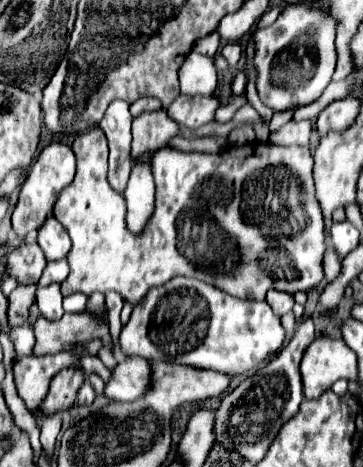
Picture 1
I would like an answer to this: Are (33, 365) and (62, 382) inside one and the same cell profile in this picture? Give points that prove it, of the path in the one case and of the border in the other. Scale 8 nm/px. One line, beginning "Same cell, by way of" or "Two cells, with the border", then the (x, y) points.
Two cells, with the border (45, 415), (41, 411), (41, 403), (43, 403), (45, 397), (48, 395), (52, 378), (60, 370), (63, 370), (64, 368), (79, 365)

